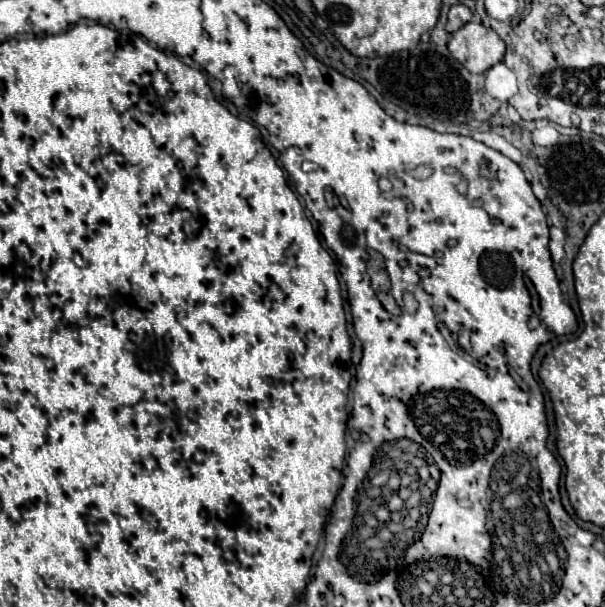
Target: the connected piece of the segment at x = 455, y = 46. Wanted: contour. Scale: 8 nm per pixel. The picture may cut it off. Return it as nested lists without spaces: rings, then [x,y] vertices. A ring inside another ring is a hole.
[[[470,21],[450,35],[448,51],[470,73],[484,73],[504,59],[506,45],[494,29]]]

